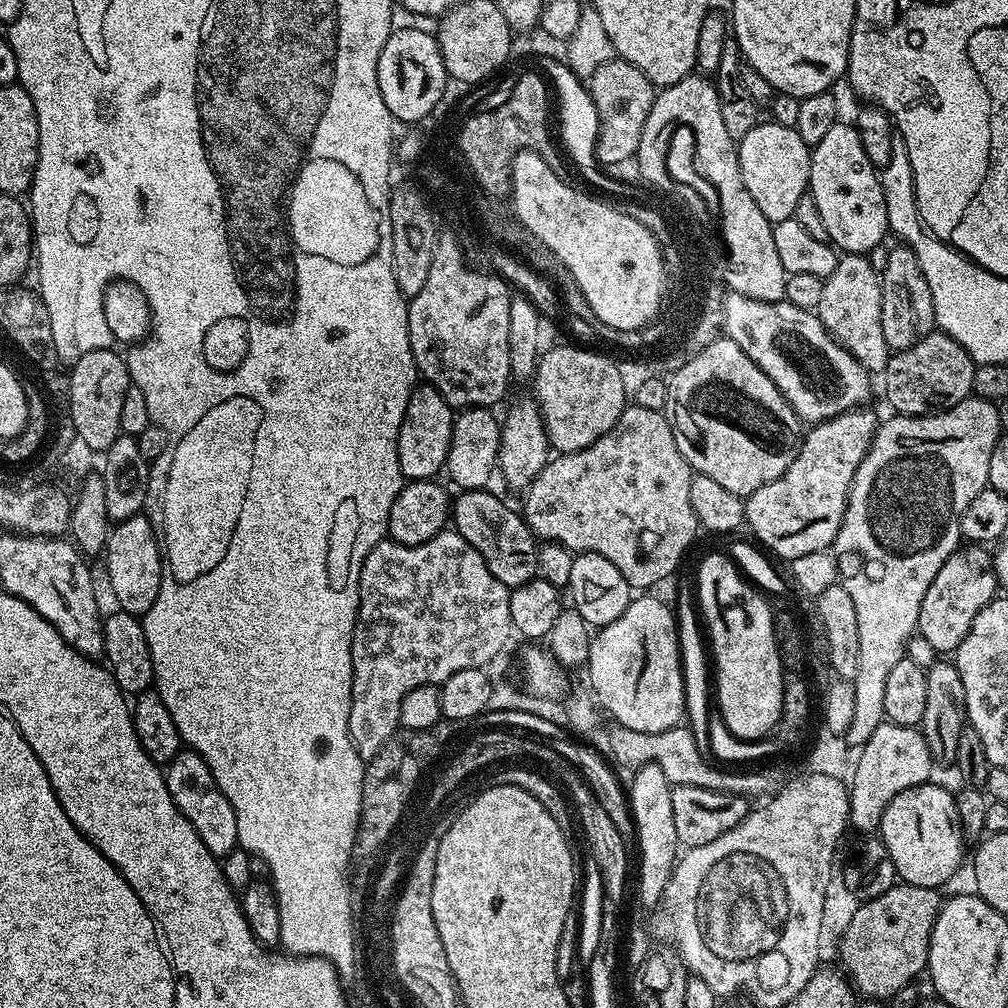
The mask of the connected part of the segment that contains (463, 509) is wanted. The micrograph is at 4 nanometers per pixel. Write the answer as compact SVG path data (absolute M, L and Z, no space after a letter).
M464 490L459 495L450 504L450 520L454 531L466 538L466 542L470 542L478 554L482 554L490 574L494 574L494 578L498 578L498 582L510 590L537 579L540 566L536 557L538 540L532 535L532 529L523 515L517 509L515 512L507 508L492 490Z

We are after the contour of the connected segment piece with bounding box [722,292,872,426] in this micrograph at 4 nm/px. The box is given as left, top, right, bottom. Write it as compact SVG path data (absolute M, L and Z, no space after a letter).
M737 292L724 297L722 328L727 339L748 355L778 386L782 398L800 415L805 425L815 426L838 414L869 403L870 373L824 329L816 312L807 312L782 299L758 302Z

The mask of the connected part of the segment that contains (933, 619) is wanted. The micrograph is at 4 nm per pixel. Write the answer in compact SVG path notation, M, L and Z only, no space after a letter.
M969 543L952 552L950 558L946 558L942 570L934 574L934 582L930 582L926 598L922 598L922 610L918 614L916 626L918 634L926 638L930 646L934 646L937 654L955 653L962 638L966 638L978 610L996 599L998 581L992 557L993 553L987 547Z

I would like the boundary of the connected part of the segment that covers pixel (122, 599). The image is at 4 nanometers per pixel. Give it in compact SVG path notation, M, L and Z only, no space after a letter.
M139 514L117 523L108 533L108 546L102 561L108 569L106 575L115 597L121 603L120 611L129 612L131 616L143 618L154 606L160 589L160 576L163 570L156 531L152 529L147 515Z

